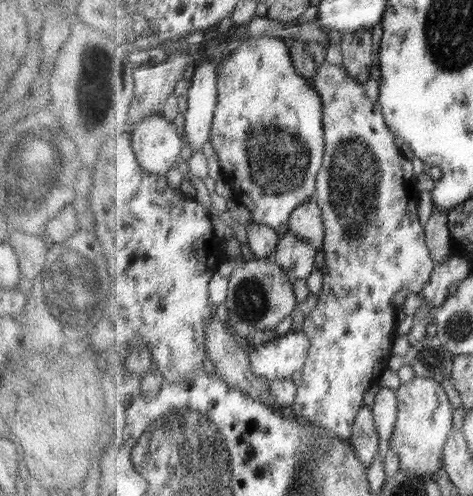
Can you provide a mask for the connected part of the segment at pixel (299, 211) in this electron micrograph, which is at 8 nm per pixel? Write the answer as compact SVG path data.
M316 195L311 196L308 202L304 202L292 212L289 228L295 236L310 242L315 248L322 248L326 232Z

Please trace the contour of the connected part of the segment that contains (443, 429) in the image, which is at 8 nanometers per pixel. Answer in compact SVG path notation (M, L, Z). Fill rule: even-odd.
M415 376L409 382L400 384L399 416L396 429L390 438L390 446L401 455L403 472L412 472L421 480L439 478L439 470L444 468L443 451L453 430L453 404L441 383L424 376Z

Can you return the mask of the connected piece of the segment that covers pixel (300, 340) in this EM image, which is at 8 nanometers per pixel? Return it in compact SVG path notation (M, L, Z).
M289 330L271 342L252 345L249 352L252 371L268 383L291 379L295 372L303 370L310 346L311 340L303 330Z

